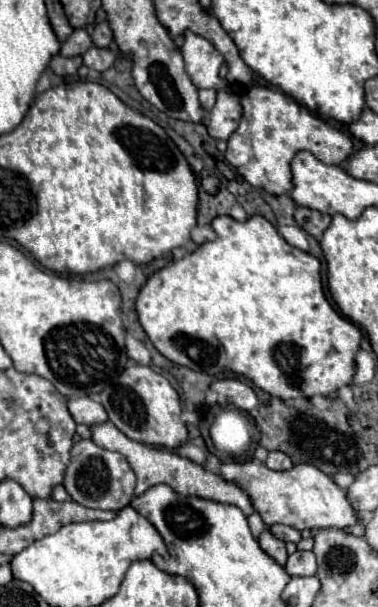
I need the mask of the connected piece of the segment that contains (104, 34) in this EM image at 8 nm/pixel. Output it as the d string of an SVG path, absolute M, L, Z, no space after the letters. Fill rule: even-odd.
M102 21L102 23L98 23L98 25L94 27L92 41L94 41L96 47L108 47L108 45L112 43L112 31L110 31L110 27L108 27L106 21Z

